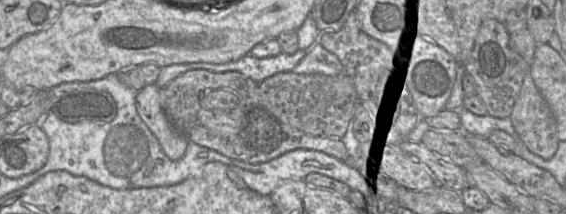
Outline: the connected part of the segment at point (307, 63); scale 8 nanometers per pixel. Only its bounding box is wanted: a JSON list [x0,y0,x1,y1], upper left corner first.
[292,42,343,76]

